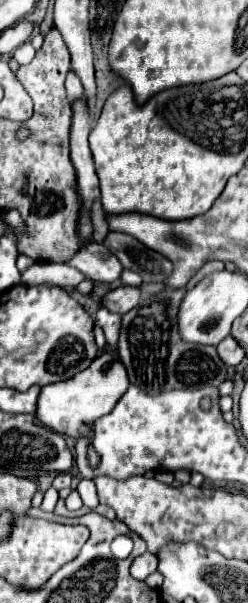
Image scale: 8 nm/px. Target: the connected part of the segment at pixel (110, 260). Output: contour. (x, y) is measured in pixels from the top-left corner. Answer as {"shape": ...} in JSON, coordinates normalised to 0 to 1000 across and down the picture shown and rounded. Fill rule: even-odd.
{"shape":[[[355,403],[274,433],[274,439],[331,449],[379,469],[460,469],[484,466],[500,443],[476,430],[403,403]]]}

